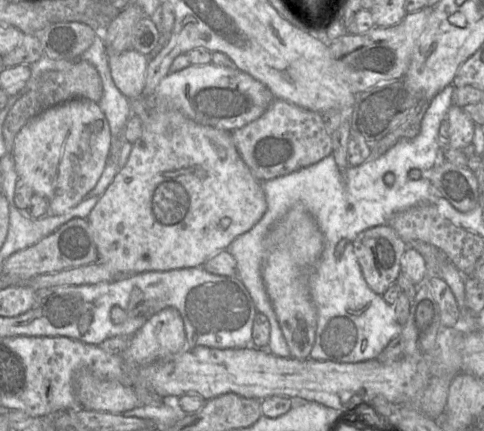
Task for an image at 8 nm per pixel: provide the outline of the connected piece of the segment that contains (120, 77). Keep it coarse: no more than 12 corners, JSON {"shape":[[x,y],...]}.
{"shape":[[110,54],[113,81],[125,97],[143,95],[148,56]]}

